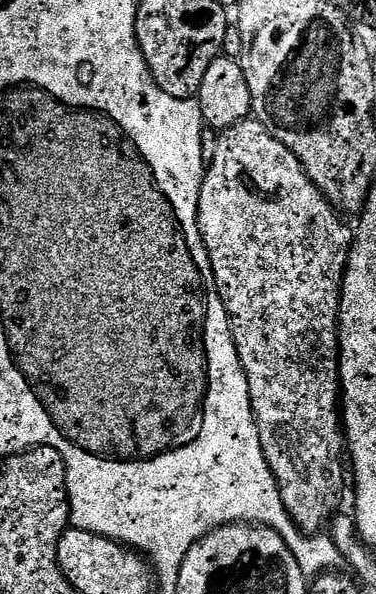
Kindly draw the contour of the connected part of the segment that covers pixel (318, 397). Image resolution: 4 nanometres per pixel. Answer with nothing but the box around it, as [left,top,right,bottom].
[198,117,352,533]

